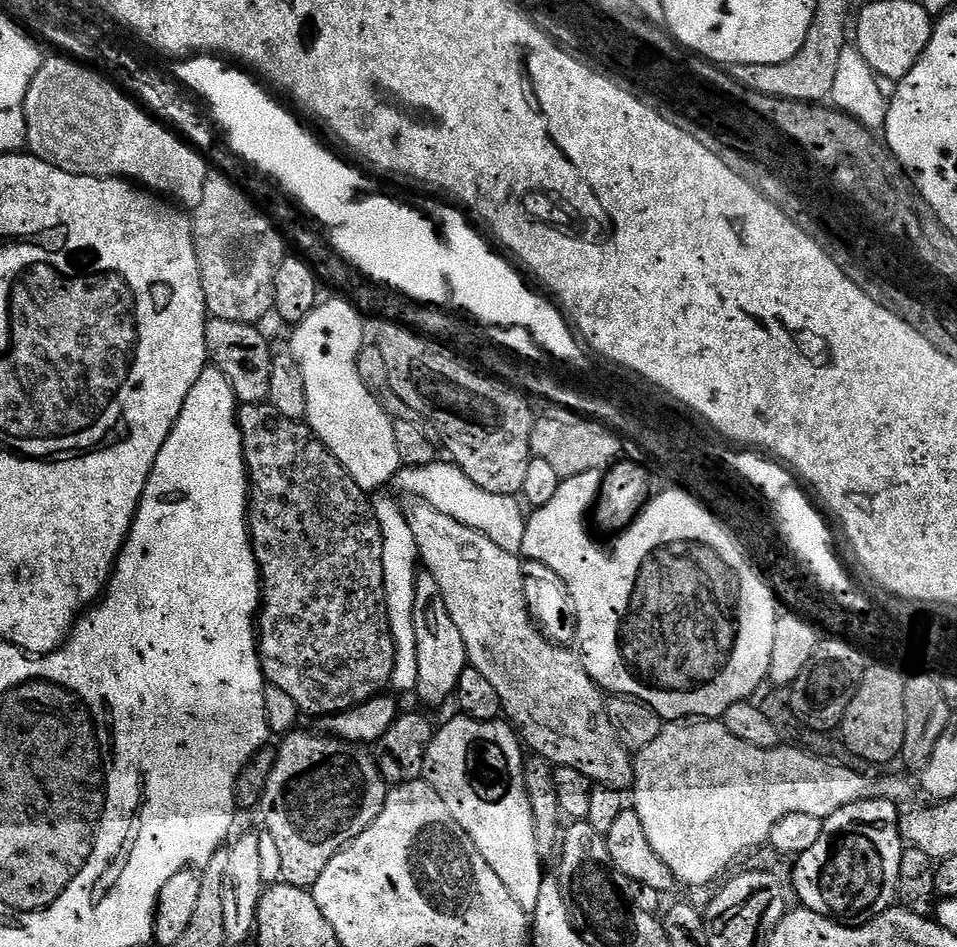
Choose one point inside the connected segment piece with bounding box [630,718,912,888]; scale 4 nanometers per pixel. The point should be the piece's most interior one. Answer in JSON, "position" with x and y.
{"position":[706,799]}

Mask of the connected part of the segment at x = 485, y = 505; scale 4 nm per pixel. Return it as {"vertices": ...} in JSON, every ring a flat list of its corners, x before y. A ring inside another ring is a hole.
{"vertices":[[437,462,417,468,404,466,396,473,394,484,402,491,409,492,409,497,425,500,430,506,434,506,434,510,442,510,442,514,462,522,462,526,470,526,486,534,486,538,498,542,502,550,520,552,526,523,526,512,520,509,521,501,514,496,490,494,490,490,482,490,482,486,474,486,474,482,466,478,466,474,457,464]]}

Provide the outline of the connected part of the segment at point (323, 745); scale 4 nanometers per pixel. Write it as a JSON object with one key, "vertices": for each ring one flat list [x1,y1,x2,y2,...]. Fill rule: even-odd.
{"vertices":[[293,730,279,741,277,761,274,762,274,768,270,770,269,780,265,784,264,792,260,795,258,812,260,816,261,814,264,815,264,824,262,824,263,831,268,832,271,838,274,838,275,845,279,849,279,857,282,858,280,880,290,886,311,889,312,885,318,882,318,874,322,874,322,870,326,870,330,858,334,858,334,854,341,852,351,840,358,838,358,834,362,834,362,830,366,830,366,826,370,826,370,822,374,822,374,818,378,818,378,814,382,814,390,788,389,785,384,783,382,774,378,770,375,755,367,747,352,744,349,740,338,740,331,734,315,736,312,732,300,731]]}

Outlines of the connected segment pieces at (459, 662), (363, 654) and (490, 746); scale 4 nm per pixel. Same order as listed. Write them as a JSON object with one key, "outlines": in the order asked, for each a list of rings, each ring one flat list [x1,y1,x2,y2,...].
{"outlines":[[[427,570,421,571,416,578,414,638,418,638,418,682,415,695,420,696,424,704,444,704,447,700,449,703,455,697,458,678,470,665,466,642,462,642,458,626,454,626,454,618,450,618,450,610,446,610,442,589]],[[271,402,240,404,238,423,244,447,244,465,248,467,250,485,248,534,252,537,252,549,260,567,260,583,262,585,262,607,258,613,258,647,264,679,271,687,290,694,290,698,294,698,294,706,298,706,305,717,335,716,338,712,356,708,372,697,381,695,391,685,396,665,394,634,390,630,390,618,386,606,382,530,376,517,376,509,369,493,360,488,358,482,354,482,354,478,350,478,350,474,340,465,338,458,334,458,334,454,330,454,328,447,312,433,307,423,286,418,286,414,278,414,278,410]],[[459,719,435,729,423,779,446,802,454,822,466,830,478,854,486,858,486,866,498,874,514,902,531,914,538,906,546,869,534,836,534,814,526,794,525,749,511,723]]]}

